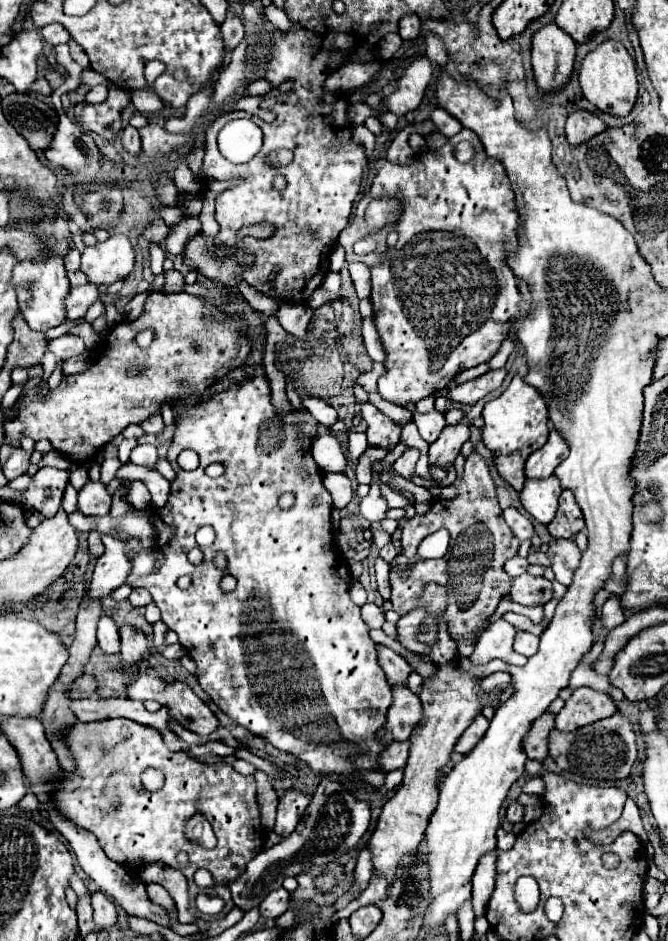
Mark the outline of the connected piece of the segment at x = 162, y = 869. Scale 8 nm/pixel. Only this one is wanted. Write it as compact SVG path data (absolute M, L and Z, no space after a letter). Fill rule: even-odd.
M157 862L157 864L145 866L145 870L141 872L141 878L145 882L157 882L157 884L161 884L171 894L171 898L177 904L177 912L179 912L177 918L179 918L181 924L197 924L199 922L199 918L189 912L187 880L185 880L185 876L183 876L181 870Z

